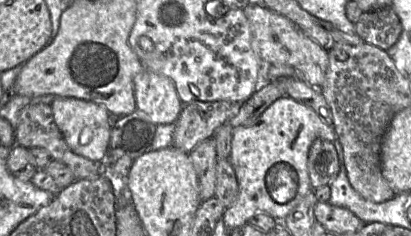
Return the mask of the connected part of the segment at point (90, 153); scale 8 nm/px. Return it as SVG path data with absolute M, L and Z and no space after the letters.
M55 97L50 104L54 121L68 147L92 161L105 161L110 140L111 114L102 105L77 98Z

